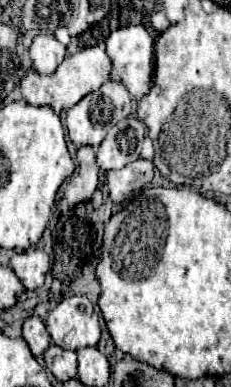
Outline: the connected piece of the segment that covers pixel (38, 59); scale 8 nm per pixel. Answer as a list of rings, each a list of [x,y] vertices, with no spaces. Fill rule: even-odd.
[[[37,35],[29,49],[29,57],[37,73],[49,75],[55,73],[57,65],[61,65],[61,61],[65,59],[65,47],[53,35]]]

